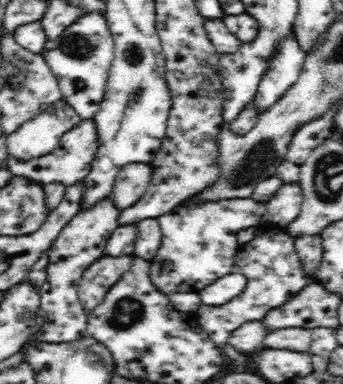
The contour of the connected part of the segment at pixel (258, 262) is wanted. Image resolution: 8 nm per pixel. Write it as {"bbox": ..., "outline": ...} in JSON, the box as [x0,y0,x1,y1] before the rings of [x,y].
{"bbox":[196,223,317,348],"outline":[[[273,223],[260,227],[251,241],[241,245],[236,253],[235,268],[246,277],[245,289],[230,302],[220,306],[202,303],[196,311],[199,325],[218,348],[227,344],[231,332],[243,323],[262,320],[267,312],[283,305],[309,284],[317,283],[315,275],[305,275],[294,246],[294,238],[286,233],[286,227]]]}

